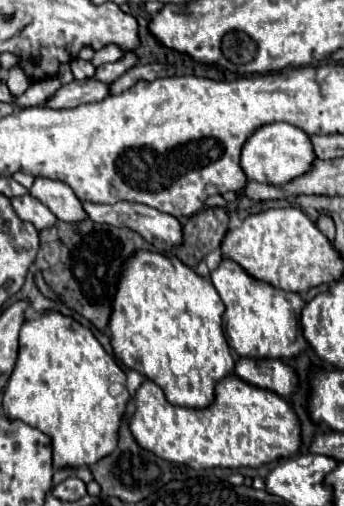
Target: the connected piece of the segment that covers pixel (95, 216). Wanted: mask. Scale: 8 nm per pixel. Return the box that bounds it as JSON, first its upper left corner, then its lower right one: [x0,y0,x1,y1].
[82,201,182,251]

